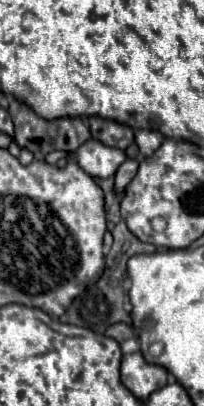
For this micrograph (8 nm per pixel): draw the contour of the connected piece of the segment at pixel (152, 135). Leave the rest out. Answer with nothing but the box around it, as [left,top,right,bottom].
[136,130,164,156]

